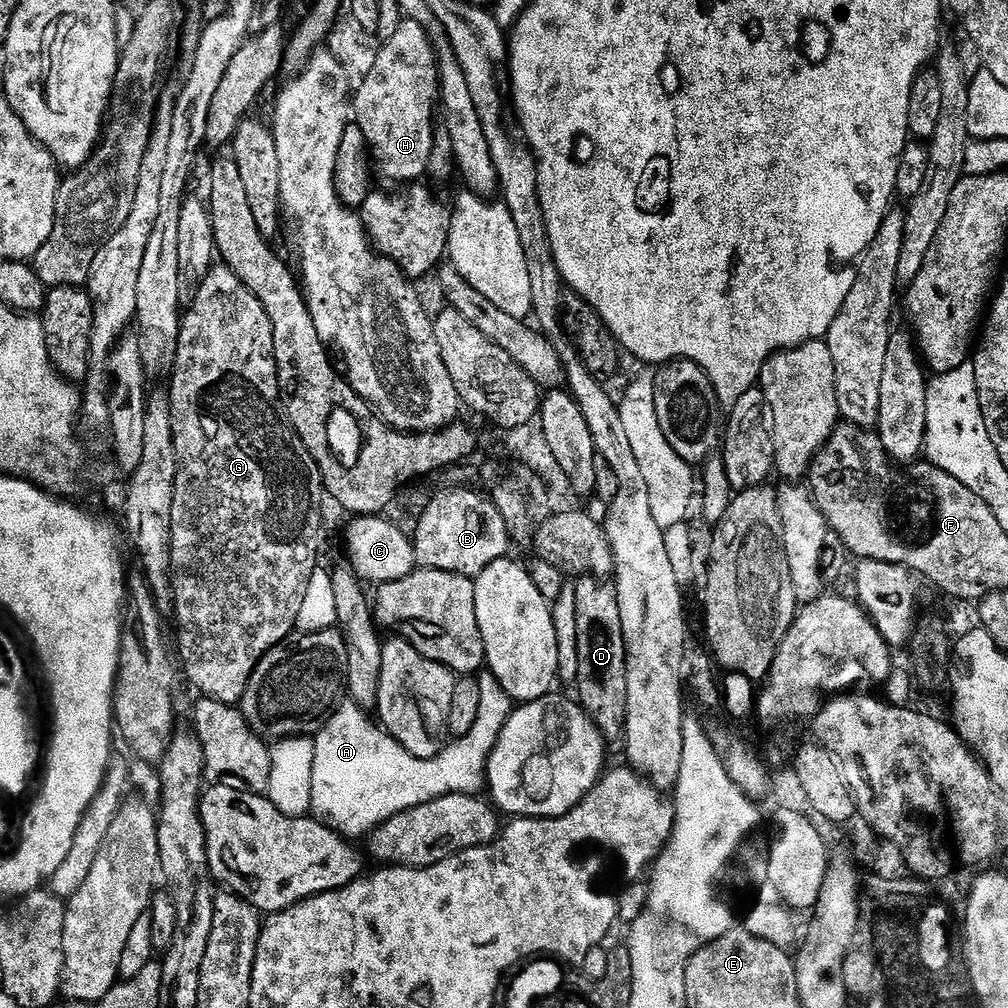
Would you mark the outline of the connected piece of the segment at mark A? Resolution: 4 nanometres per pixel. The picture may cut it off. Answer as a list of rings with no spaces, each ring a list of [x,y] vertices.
[[[491,674],[479,677],[481,701],[477,722],[468,736],[459,739],[457,748],[445,747],[433,760],[419,760],[411,756],[400,743],[384,731],[383,727],[368,721],[365,709],[355,706],[341,706],[334,713],[327,727],[315,737],[316,753],[314,754],[314,778],[312,779],[311,815],[327,824],[331,831],[345,838],[364,836],[371,828],[392,820],[395,816],[403,817],[413,810],[439,800],[442,796],[473,796],[486,784],[488,756],[496,749],[500,735],[514,711],[514,701],[502,690],[502,686]]]

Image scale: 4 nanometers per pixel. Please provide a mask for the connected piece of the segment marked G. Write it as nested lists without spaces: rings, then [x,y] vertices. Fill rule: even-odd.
[[[227,266],[213,267],[203,281],[204,293],[196,304],[196,317],[192,320],[192,333],[188,330],[180,334],[180,355],[178,373],[180,385],[176,396],[180,399],[180,409],[174,415],[174,439],[176,454],[180,457],[180,469],[176,475],[174,490],[174,510],[172,511],[172,562],[196,584],[177,583],[174,588],[174,617],[188,631],[188,636],[180,640],[178,660],[183,675],[200,691],[201,697],[217,700],[223,704],[239,705],[248,693],[256,668],[265,659],[271,648],[276,648],[292,631],[298,628],[298,610],[302,610],[302,598],[310,586],[310,578],[318,570],[316,555],[320,552],[320,523],[324,520],[324,500],[326,489],[318,462],[306,450],[302,438],[288,421],[281,400],[280,375],[276,365],[274,346],[274,326],[254,293],[236,277]]]

